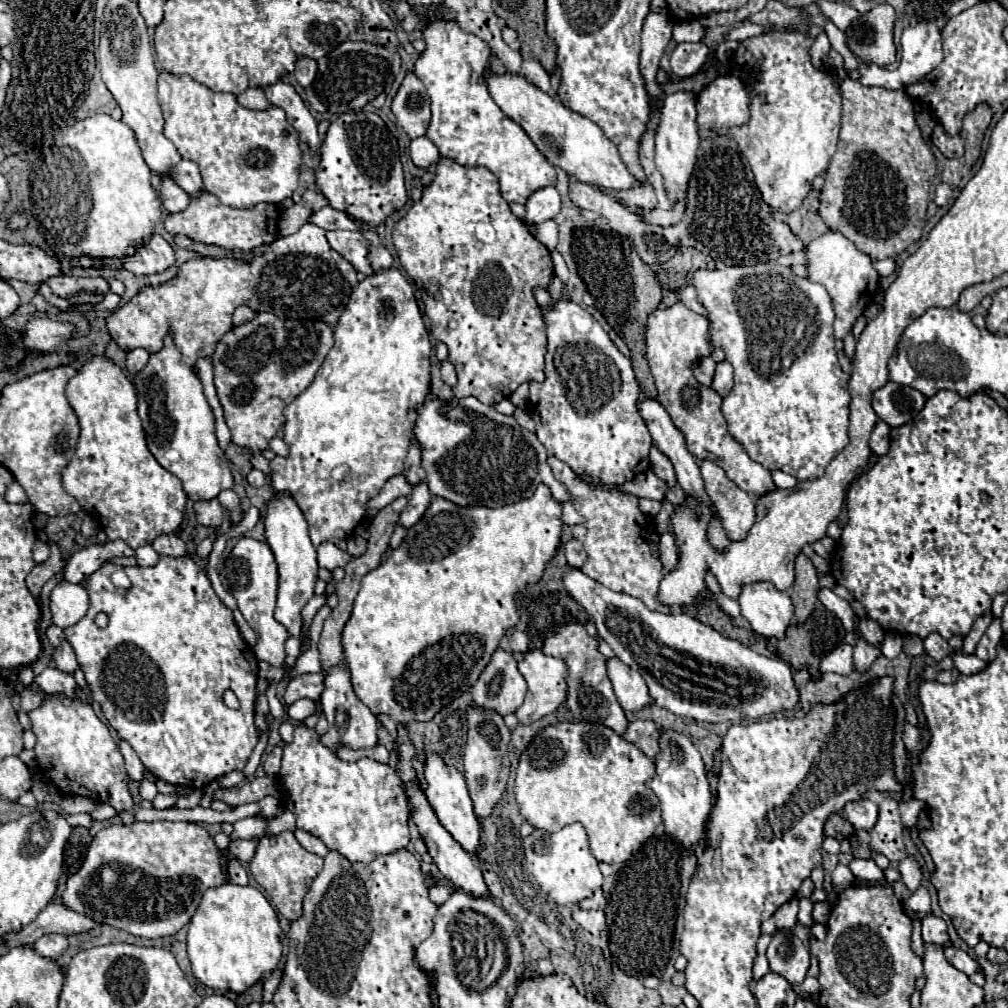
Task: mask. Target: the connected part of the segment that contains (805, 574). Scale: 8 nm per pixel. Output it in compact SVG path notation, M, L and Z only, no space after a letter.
M801 552L795 558L795 584L789 588L791 602L795 606L795 622L803 624L807 616L813 612L817 602L819 578L813 562Z

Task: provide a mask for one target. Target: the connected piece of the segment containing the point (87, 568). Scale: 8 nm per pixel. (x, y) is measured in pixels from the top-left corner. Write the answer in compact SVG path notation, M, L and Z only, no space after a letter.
M113 540L107 544L91 544L89 548L83 548L69 558L63 570L63 580L71 584L83 584L95 570L103 566L103 562L113 556L135 556L135 552L121 540Z

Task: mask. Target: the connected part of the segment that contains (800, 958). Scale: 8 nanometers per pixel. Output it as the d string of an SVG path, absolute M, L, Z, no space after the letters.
M775 932L767 948L769 966L773 972L787 978L791 984L801 984L809 968L809 952L805 944L785 932Z

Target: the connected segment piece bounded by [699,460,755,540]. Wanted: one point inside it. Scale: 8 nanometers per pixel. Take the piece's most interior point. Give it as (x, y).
(735, 508)

